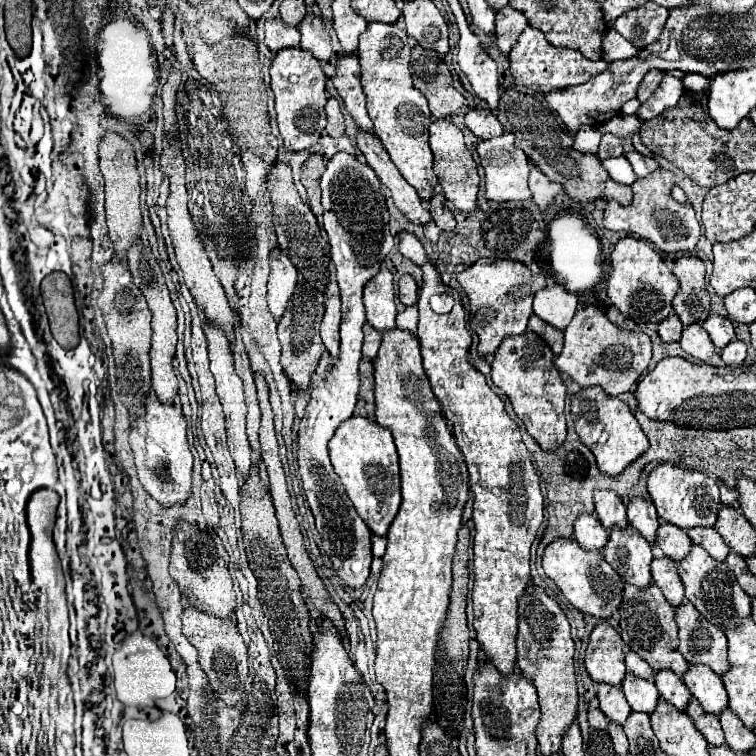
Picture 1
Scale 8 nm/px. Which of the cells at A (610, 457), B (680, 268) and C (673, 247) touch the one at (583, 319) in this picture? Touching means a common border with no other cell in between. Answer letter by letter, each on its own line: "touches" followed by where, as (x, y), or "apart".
A: touches (601, 388)
B: apart
C: apart

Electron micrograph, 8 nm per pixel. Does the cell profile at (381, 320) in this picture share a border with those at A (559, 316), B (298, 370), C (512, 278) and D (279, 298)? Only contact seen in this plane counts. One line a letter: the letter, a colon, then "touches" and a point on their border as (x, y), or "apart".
A: apart
B: apart
C: apart
D: apart

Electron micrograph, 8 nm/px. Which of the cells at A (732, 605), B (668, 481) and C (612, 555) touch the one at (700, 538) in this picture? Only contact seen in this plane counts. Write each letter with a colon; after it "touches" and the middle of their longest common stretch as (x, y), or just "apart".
A: touches (709, 553)
B: touches (701, 526)
C: apart

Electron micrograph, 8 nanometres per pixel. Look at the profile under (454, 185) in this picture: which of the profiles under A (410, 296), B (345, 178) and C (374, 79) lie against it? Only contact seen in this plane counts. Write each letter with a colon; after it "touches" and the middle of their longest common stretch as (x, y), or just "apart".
A: apart
B: apart
C: touches (432, 153)

